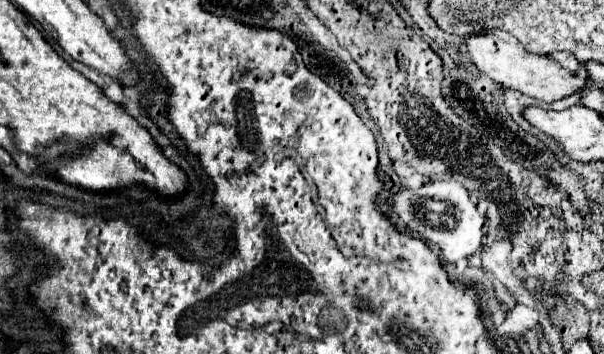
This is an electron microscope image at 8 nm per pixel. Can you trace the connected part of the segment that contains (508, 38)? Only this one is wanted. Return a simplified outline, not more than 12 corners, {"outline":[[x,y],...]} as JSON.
{"outline":[[503,30],[467,36],[473,66],[555,102],[587,84]]}

